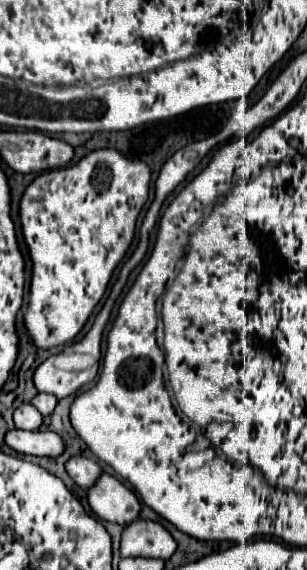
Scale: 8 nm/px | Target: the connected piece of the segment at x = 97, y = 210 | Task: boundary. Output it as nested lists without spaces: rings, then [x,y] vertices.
[[[106,147],[86,153],[78,163],[64,169],[40,173],[22,193],[18,215],[22,237],[32,259],[30,301],[24,313],[24,327],[38,349],[54,349],[70,343],[86,325],[98,301],[104,297],[114,269],[126,257],[136,221],[150,195],[150,167],[144,161],[134,161],[122,151]]]

